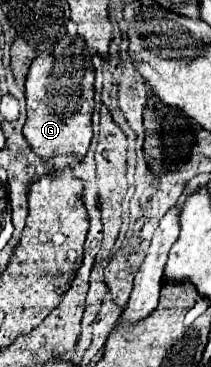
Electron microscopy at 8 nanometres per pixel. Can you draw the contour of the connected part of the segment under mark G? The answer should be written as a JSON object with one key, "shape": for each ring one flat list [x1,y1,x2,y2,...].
{"shape":[[82,37,60,39,52,53,38,53,26,77,26,125,24,137,30,149,50,161,56,155,84,159,92,139,94,111,94,65,86,53]]}

